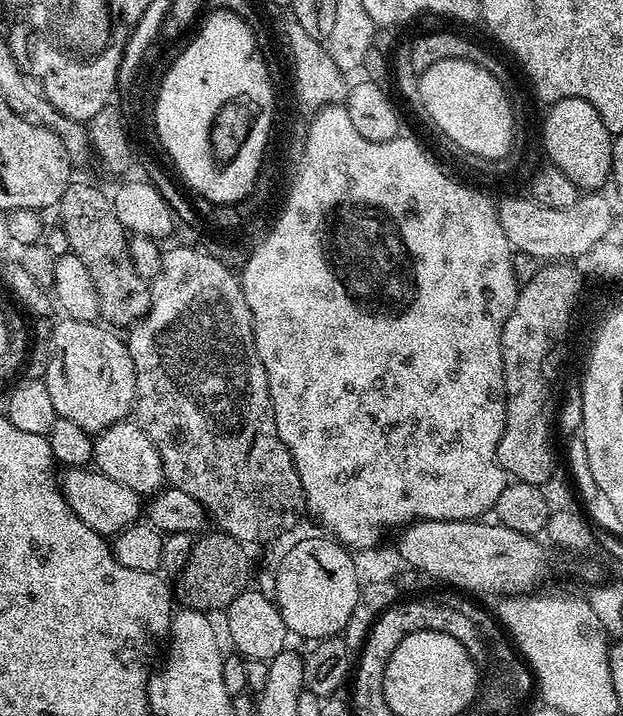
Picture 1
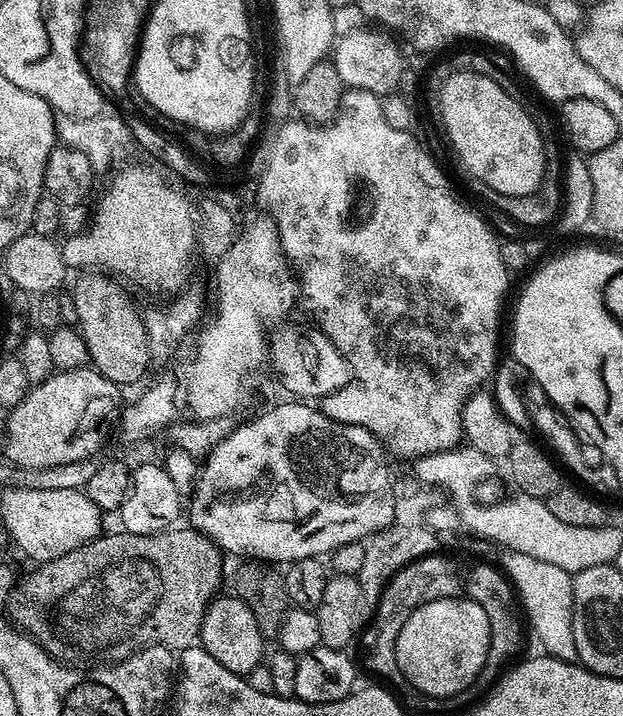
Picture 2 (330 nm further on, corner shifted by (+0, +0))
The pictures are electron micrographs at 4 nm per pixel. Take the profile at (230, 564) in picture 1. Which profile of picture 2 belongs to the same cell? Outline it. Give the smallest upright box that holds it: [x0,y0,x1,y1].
[6,526,224,662]

